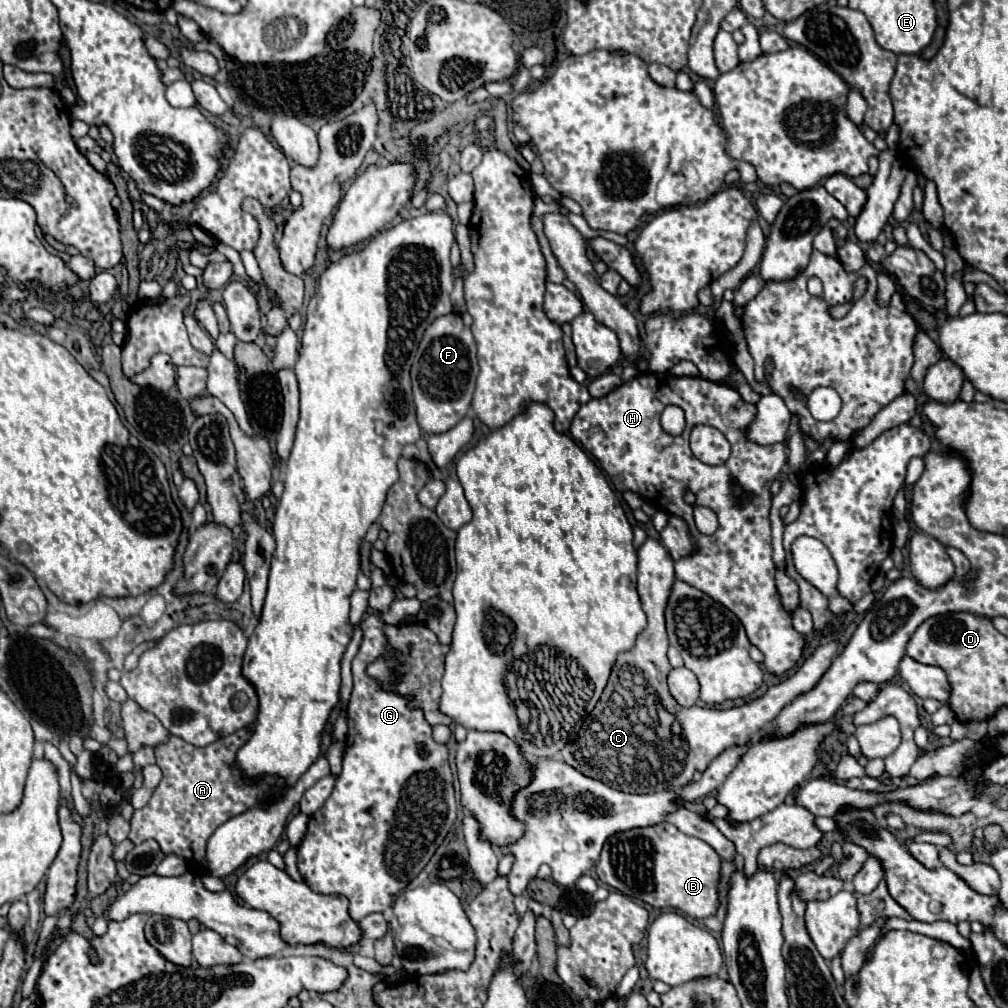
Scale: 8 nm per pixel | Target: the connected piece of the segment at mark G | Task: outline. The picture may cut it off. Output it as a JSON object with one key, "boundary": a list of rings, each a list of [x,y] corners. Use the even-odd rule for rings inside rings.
{"boundary":[[[369,613],[363,621],[363,641],[359,647],[357,657],[353,659],[353,693],[347,705],[347,719],[349,719],[349,733],[347,733],[347,741],[345,741],[345,757],[343,757],[343,771],[337,777],[335,789],[331,793],[331,797],[325,801],[325,805],[313,813],[309,817],[309,827],[307,833],[301,841],[301,845],[297,847],[297,865],[299,865],[299,873],[303,875],[305,883],[315,891],[315,893],[323,893],[323,895],[345,895],[349,899],[349,915],[355,921],[361,921],[365,915],[369,913],[383,913],[387,907],[391,907],[393,899],[397,893],[401,893],[419,873],[421,869],[427,865],[427,861],[433,857],[433,853],[437,851],[437,847],[443,843],[445,835],[451,831],[453,823],[455,823],[455,815],[457,815],[457,805],[455,805],[455,791],[453,791],[453,773],[449,767],[449,751],[445,745],[439,745],[431,739],[431,725],[427,723],[427,719],[423,717],[423,711],[419,707],[411,707],[409,705],[409,697],[393,693],[393,691],[385,691],[381,687],[381,683],[377,679],[371,679],[365,673],[365,667],[369,663],[373,663],[375,659],[385,659],[387,657],[387,635],[383,631],[383,619],[379,613]]]}

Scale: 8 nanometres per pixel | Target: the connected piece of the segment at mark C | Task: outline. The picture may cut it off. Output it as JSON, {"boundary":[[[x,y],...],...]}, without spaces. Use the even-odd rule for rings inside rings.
{"boundary":[[[647,537],[639,547],[639,573],[637,591],[641,597],[643,611],[647,615],[647,629],[637,637],[631,651],[621,653],[611,671],[609,683],[583,723],[577,737],[561,749],[565,763],[581,771],[583,775],[597,779],[623,793],[657,793],[663,789],[677,789],[691,781],[695,771],[705,771],[705,767],[727,747],[737,743],[747,743],[757,737],[757,733],[775,715],[791,703],[797,695],[815,687],[821,675],[829,669],[837,643],[817,647],[817,651],[801,665],[801,669],[787,681],[769,687],[761,699],[747,703],[745,707],[733,709],[707,709],[689,707],[683,709],[671,697],[667,676],[672,667],[667,659],[667,631],[665,631],[665,607],[673,589],[675,569],[669,551],[653,537]],[[635,673],[637,673],[637,693],[635,693]],[[683,733],[687,751],[683,751]]]}

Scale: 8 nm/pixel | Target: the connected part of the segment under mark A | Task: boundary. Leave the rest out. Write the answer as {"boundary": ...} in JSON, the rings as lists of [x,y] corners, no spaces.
{"boundary":[[[239,729],[207,747],[195,747],[173,735],[165,743],[159,743],[155,759],[163,771],[163,779],[155,787],[149,805],[133,813],[129,841],[143,843],[155,839],[165,855],[181,855],[193,869],[203,869],[205,843],[213,831],[231,817],[253,809],[259,799],[261,787],[243,783],[233,767],[235,751],[247,741],[247,735],[249,729]]]}

